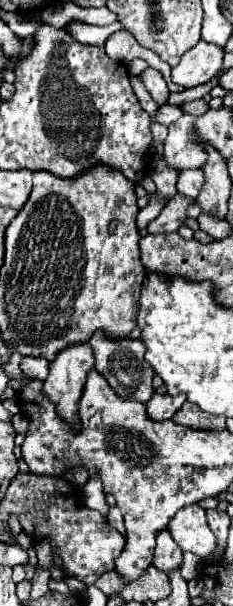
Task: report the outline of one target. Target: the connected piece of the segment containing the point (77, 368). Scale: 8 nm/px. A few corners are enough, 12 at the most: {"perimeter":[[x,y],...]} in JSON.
{"perimeter":[[90,343],[68,345],[50,363],[44,393],[78,423],[78,399],[94,367]]}

